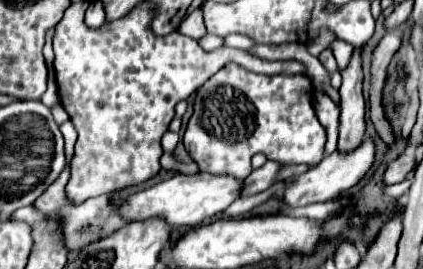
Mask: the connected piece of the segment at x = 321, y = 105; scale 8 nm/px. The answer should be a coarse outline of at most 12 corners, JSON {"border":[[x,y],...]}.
{"border":[[315,94],[319,122],[327,130],[325,156],[337,150],[339,106],[327,94]]}

